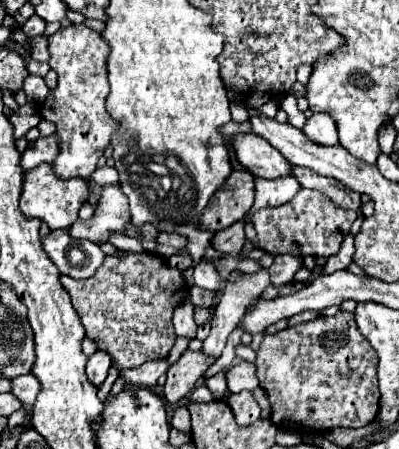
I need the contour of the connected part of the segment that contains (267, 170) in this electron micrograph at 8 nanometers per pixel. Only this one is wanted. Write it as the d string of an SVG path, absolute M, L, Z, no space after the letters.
M238 133L230 137L230 143L234 147L238 163L246 167L254 177L276 179L292 175L292 165L262 137L254 133Z

